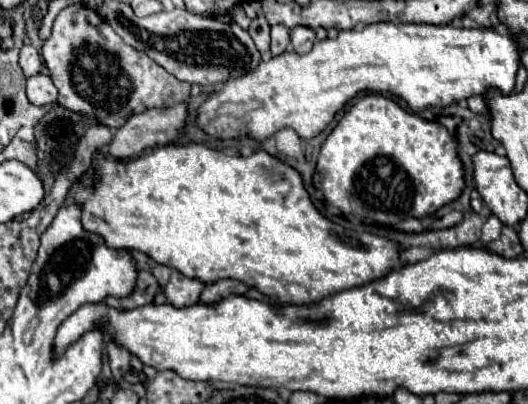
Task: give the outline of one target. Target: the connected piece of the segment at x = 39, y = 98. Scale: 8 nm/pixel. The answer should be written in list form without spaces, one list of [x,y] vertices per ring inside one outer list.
[[[36,74],[28,78],[28,86],[26,86],[26,94],[30,98],[32,104],[52,104],[58,98],[58,90],[54,86],[54,82],[50,80],[50,76],[46,74]]]

